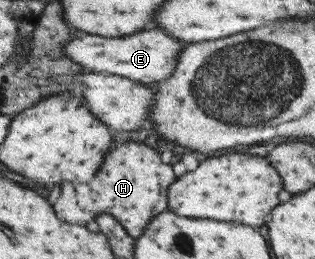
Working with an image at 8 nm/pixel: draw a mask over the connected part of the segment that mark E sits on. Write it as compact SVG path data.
M160 28L138 32L134 36L100 37L78 31L64 46L65 55L72 59L86 72L104 73L121 76L146 85L163 81L174 72L178 50L182 48L184 40L178 40L168 36L166 31Z

